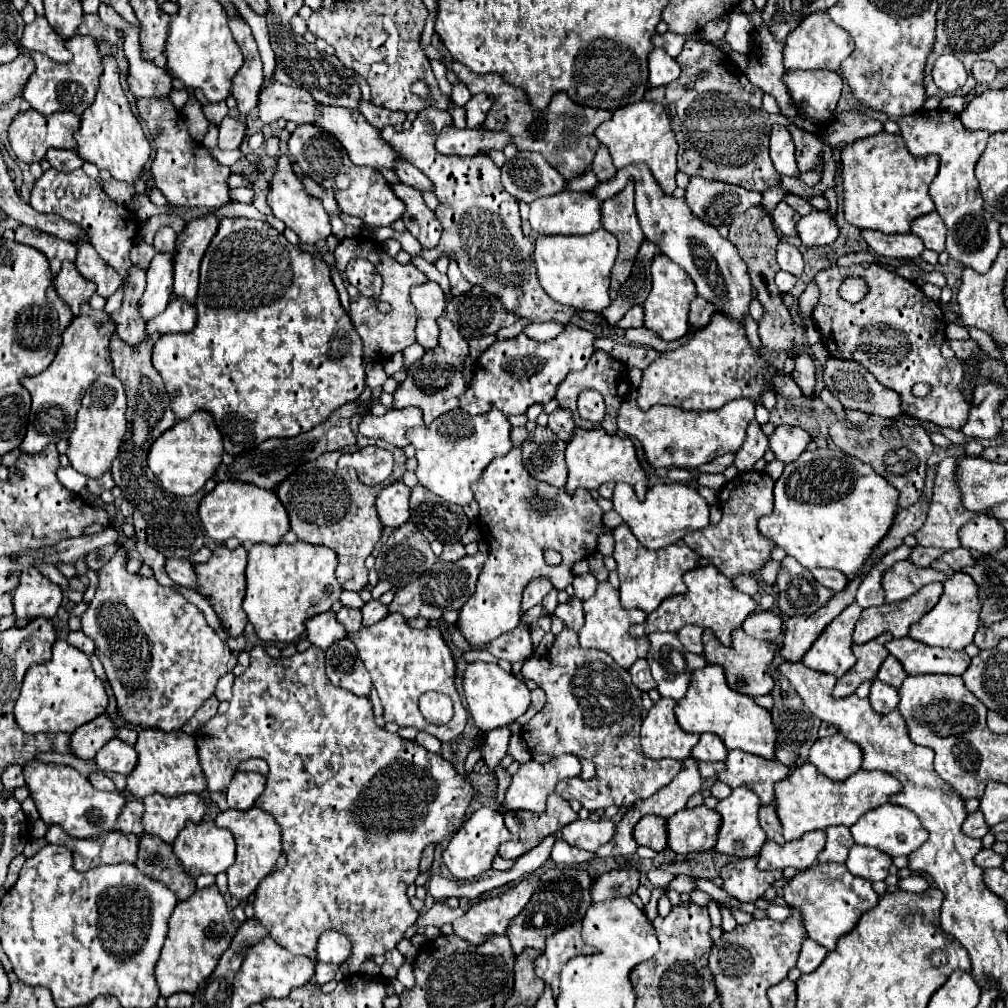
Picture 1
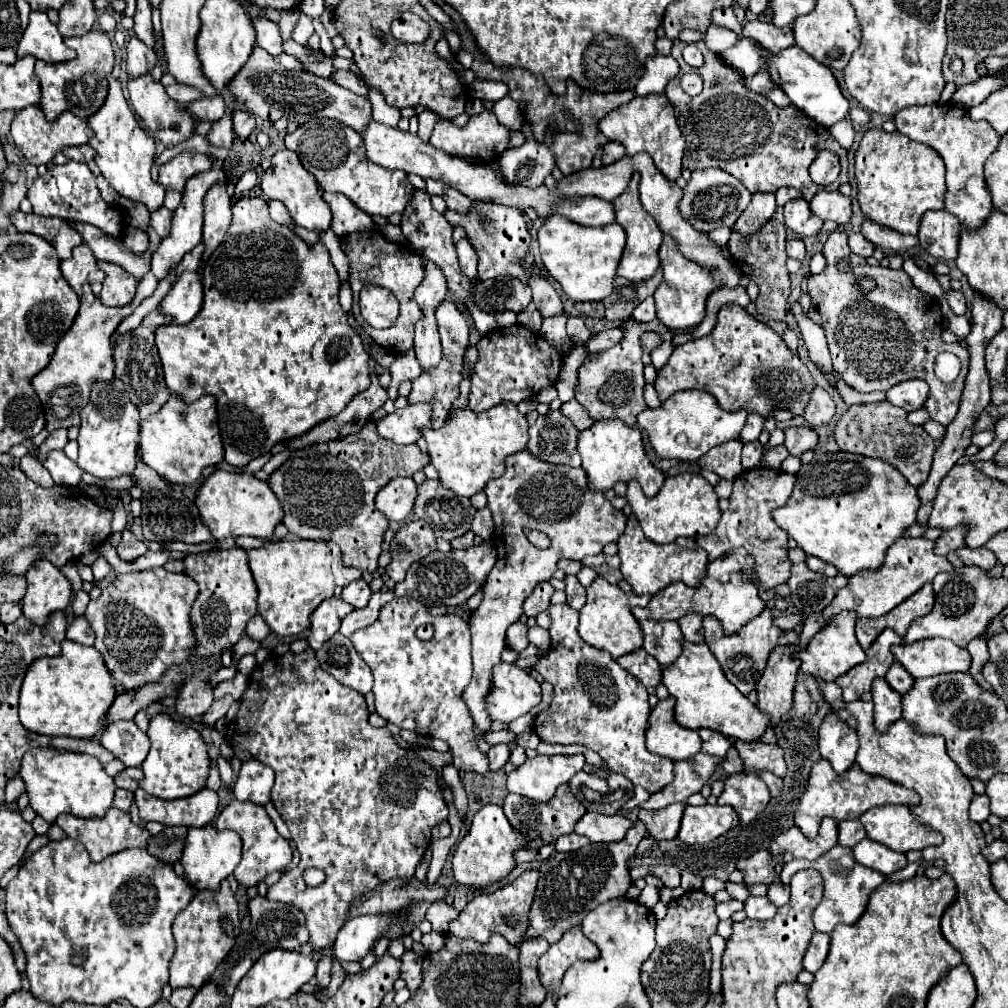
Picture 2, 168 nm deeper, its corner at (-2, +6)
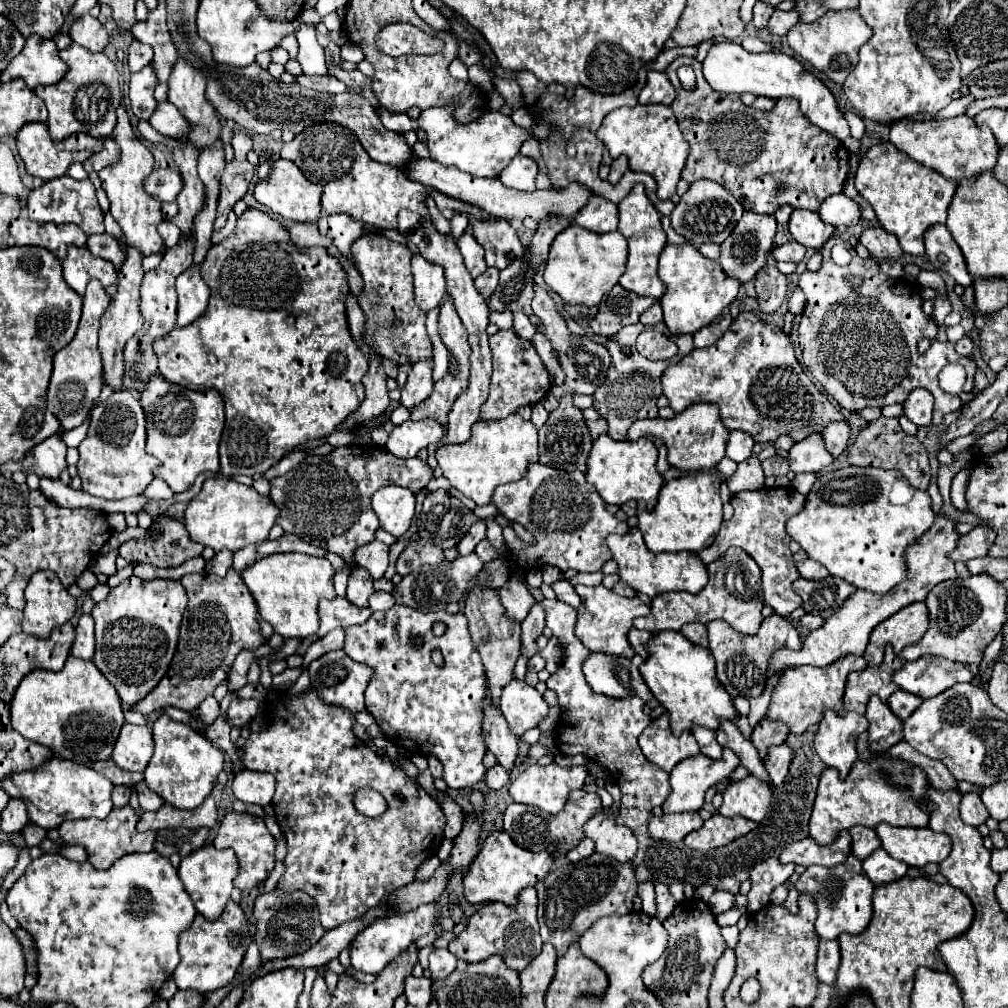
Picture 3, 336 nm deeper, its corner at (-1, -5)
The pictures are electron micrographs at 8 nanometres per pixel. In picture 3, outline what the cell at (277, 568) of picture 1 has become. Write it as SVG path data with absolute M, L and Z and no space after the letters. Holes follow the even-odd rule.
M277 553L263 559L257 559L249 565L241 577L247 583L249 591L255 595L259 615L279 633L283 639L307 639L313 637L319 629L317 605L319 599L333 599L333 567L327 559L303 555L303 553Z

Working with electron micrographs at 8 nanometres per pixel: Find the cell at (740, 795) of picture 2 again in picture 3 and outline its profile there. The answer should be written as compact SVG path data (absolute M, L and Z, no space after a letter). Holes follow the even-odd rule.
M747 777L743 781L731 781L723 791L723 805L719 813L723 817L741 815L749 821L761 821L771 807L771 785L761 783L755 777Z

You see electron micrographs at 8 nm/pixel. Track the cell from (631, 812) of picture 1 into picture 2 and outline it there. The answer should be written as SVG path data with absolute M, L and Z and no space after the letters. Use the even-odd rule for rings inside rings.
M638 820L634 822L626 838L620 842L602 844L602 846L596 846L594 842L590 842L578 852L568 852L568 854L556 852L552 858L542 862L526 938L540 936L540 938L546 938L550 944L556 944L566 930L582 924L582 918L592 908L596 908L604 900L622 898L632 884L632 878L628 872L628 860L634 856L636 846L644 838L644 834L646 834L646 828Z

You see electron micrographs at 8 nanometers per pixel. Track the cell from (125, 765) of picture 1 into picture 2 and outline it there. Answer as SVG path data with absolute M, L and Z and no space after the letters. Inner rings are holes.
M134 720L112 722L100 736L102 746L126 766L140 766L150 750L150 740Z

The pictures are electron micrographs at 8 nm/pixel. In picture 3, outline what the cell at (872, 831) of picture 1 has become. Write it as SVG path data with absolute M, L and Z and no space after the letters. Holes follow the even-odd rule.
M879 823L875 827L881 847L897 861L903 861L913 867L927 863L941 863L949 857L951 843L943 833L933 833L927 827L893 827L889 823Z

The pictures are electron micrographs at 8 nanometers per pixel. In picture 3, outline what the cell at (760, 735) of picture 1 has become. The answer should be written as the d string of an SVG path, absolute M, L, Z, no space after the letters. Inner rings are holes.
M661 631L647 645L649 659L641 665L641 675L655 699L667 709L671 719L673 735L681 735L683 731L691 731L695 725L707 729L719 729L721 721L737 721L739 713L733 705L733 699L721 687L715 677L715 661L709 649L689 643L681 633Z

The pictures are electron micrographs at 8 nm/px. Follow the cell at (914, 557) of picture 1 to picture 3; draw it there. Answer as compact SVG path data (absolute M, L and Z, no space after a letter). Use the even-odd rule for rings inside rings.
M985 525L971 529L957 541L957 547L947 555L953 561L969 561L975 557L985 557L987 549L993 545L993 531Z

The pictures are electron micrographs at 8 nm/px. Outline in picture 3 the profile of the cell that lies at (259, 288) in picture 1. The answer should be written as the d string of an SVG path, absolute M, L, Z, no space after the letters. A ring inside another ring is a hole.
M247 209L243 215L237 217L237 227L235 231L223 239L219 245L213 245L207 253L207 259L201 265L201 277L205 279L205 283L211 289L211 301L209 301L209 311L203 315L203 319L197 319L197 323L189 325L189 327L178 327L153 341L153 349L159 357L159 375L175 385L181 387L189 387L189 389L217 389L223 395L225 401L225 411L227 411L227 421L225 421L225 431L219 443L219 460L220 472L225 477L231 475L259 475L265 473L269 467L273 467L279 459L283 459L285 453L289 453L293 447L297 445L305 445L307 441L315 441L321 439L329 433L333 433L333 429L349 415L353 413L361 401L365 399L365 391L363 391L363 375L367 373L367 359L365 355L359 351L357 343L353 341L349 327L347 327L347 317L345 317L345 295L349 293L349 285L347 285L347 275L343 271L343 267L339 265L339 261L331 255L327 255L327 251L323 247L311 247L311 249L297 249L289 235L287 229L271 219L267 213L259 211L259 209ZM231 275L265 275L265 277L231 277Z

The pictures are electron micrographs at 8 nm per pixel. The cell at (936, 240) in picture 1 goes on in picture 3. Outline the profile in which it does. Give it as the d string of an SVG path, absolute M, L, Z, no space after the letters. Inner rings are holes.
M931 225L925 233L925 253L935 269L947 271L955 283L969 287L973 279L965 271L965 259L961 259L961 251L957 251L957 243L953 241L951 231L945 225Z

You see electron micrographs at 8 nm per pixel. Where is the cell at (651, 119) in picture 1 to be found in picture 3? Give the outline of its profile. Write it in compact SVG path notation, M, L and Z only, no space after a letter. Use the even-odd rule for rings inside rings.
M637 105L633 109L619 107L613 109L597 129L597 137L609 149L611 157L627 155L631 171L649 173L657 183L657 197L671 199L677 189L677 181L681 179L681 171L685 167L689 143L683 139L677 119L667 105Z

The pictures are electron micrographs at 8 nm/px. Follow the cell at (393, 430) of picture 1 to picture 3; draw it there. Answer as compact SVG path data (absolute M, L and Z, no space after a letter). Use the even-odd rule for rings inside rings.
M423 419L423 421L405 421L389 433L387 451L391 451L395 457L415 457L421 449L435 445L443 437L445 429L435 419Z

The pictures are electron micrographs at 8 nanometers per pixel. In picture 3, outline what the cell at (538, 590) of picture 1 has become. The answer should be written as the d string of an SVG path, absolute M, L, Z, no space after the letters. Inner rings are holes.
M535 603L529 611L529 615L525 617L525 621L521 623L521 629L523 629L521 643L525 649L525 651L521 651L523 655L533 657L537 653L535 651L535 639L543 633L543 627L545 627L545 609L539 603Z

